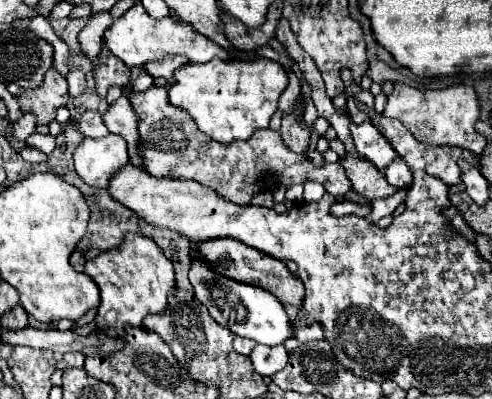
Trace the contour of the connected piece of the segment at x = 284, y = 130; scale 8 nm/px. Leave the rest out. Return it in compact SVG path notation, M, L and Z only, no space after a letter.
M294 108L288 116L282 118L282 128L280 128L280 136L284 140L284 144L300 154L300 156L306 156L306 150L308 150L308 142L310 142L310 132L300 128L298 122L296 122L296 116L300 114L298 108Z

